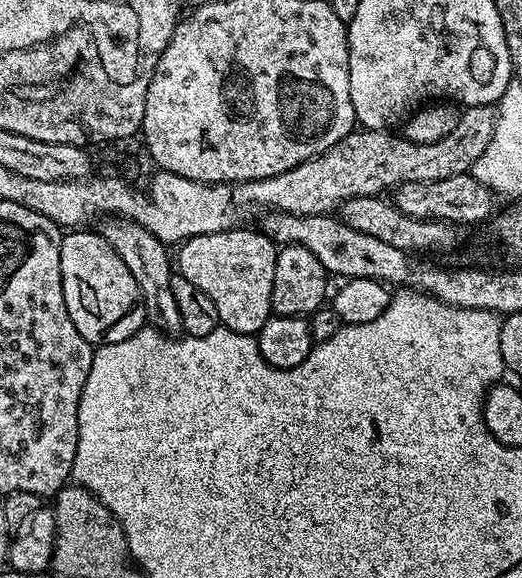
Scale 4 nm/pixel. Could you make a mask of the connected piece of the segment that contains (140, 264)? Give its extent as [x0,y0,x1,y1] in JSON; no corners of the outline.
[101,219,182,335]

